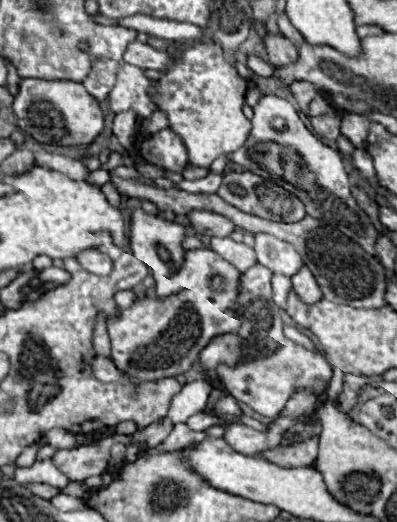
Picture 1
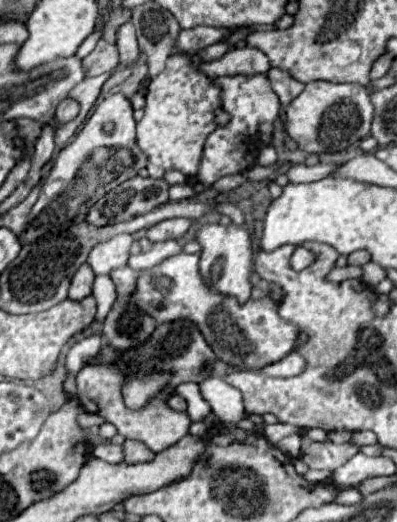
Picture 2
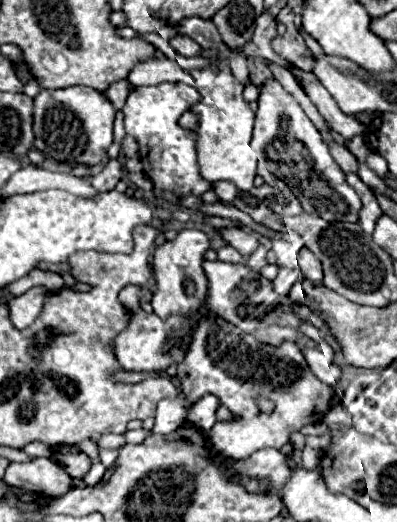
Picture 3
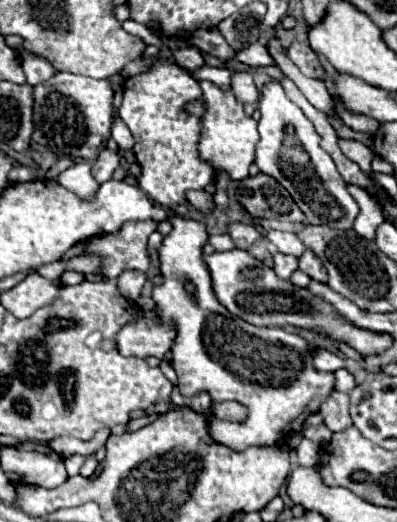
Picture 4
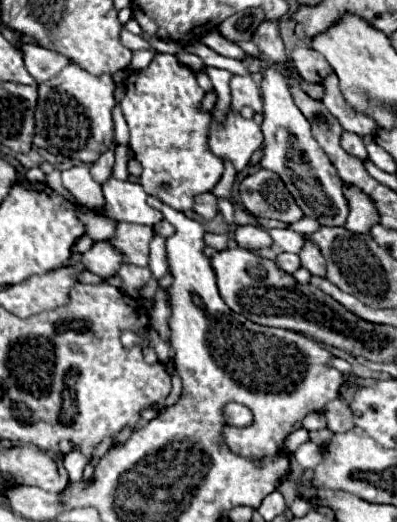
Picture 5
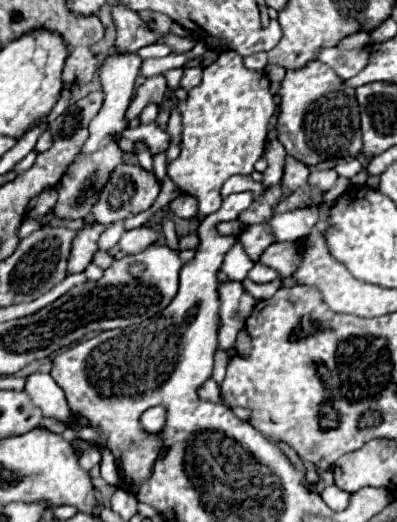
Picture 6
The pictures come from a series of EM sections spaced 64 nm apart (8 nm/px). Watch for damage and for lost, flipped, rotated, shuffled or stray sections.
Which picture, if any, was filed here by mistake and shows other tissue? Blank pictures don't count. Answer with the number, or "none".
none

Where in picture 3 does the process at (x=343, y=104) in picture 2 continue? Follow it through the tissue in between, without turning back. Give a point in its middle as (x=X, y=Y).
(x=75, y=125)

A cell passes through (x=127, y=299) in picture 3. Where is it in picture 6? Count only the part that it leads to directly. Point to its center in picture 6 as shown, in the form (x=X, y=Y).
(x=260, y=274)

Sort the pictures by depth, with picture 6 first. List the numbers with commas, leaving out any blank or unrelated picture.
6, 5, 4, 3, 2, 1

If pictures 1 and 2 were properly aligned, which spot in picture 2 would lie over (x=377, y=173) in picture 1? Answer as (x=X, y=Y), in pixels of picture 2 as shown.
(x=10, y=178)

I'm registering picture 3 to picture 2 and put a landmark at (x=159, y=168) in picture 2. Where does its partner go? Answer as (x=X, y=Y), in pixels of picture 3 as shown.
(x=241, y=177)

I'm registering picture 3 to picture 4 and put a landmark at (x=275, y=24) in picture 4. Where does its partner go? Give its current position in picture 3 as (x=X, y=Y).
(x=271, y=15)

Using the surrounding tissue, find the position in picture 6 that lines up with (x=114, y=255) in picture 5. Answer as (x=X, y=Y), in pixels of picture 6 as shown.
(x=282, y=255)

